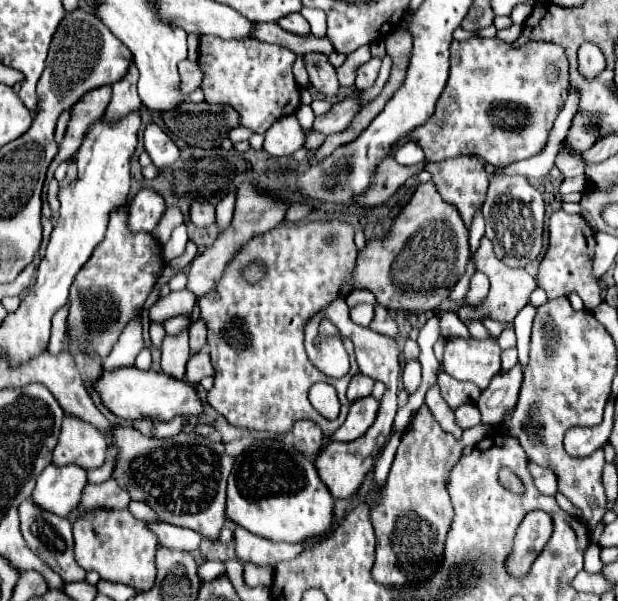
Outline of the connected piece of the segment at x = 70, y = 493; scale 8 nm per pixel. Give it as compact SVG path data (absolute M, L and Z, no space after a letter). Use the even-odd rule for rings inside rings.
M51 463L39 475L31 499L39 507L59 517L69 517L73 511L79 509L85 485L87 485L87 469L77 465L57 467Z

